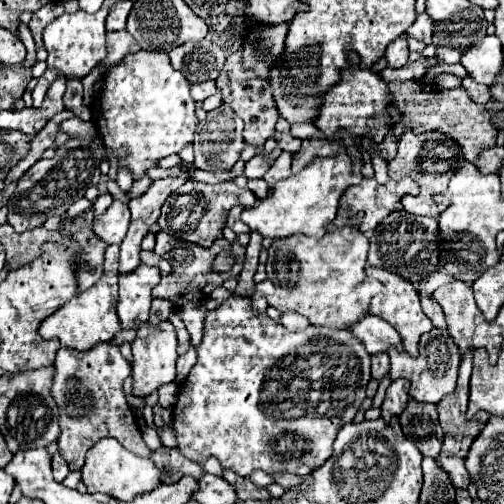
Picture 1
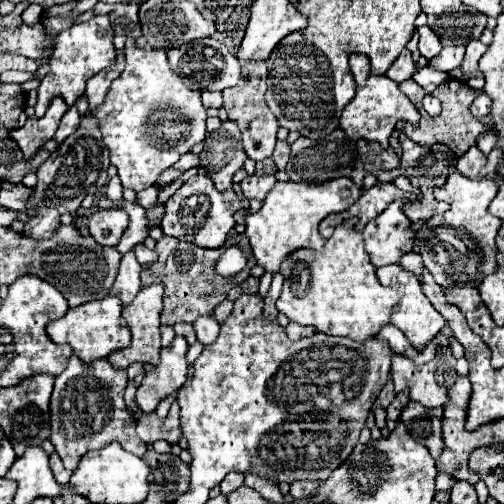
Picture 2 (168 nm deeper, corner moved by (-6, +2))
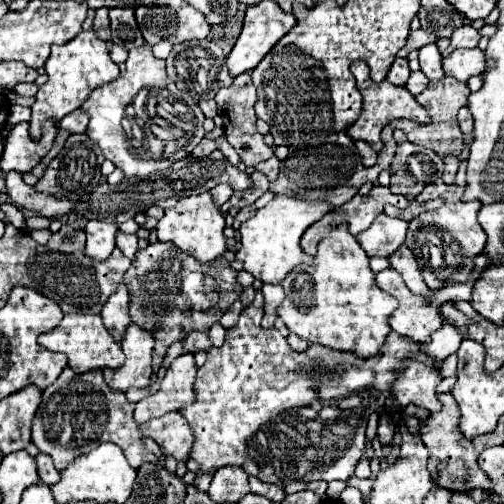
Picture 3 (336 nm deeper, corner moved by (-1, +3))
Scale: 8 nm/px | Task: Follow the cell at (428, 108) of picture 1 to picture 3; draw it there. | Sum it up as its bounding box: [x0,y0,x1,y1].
[401,77,471,157]

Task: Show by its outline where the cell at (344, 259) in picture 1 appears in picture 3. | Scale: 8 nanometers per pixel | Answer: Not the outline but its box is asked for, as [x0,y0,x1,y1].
[277,223,397,357]

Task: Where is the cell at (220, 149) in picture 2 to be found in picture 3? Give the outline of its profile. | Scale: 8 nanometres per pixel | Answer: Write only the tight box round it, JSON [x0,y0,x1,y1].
[211,185,233,207]

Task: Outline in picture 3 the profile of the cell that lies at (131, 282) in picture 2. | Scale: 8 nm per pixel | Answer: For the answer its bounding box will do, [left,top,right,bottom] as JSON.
[101,283,131,341]

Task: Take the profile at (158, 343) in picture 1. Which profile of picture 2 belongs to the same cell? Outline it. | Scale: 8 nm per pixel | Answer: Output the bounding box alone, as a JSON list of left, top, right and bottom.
[136,338,188,414]

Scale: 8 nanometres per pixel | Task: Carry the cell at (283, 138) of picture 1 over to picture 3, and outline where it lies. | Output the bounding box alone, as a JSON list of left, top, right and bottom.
[257,155,281,181]

